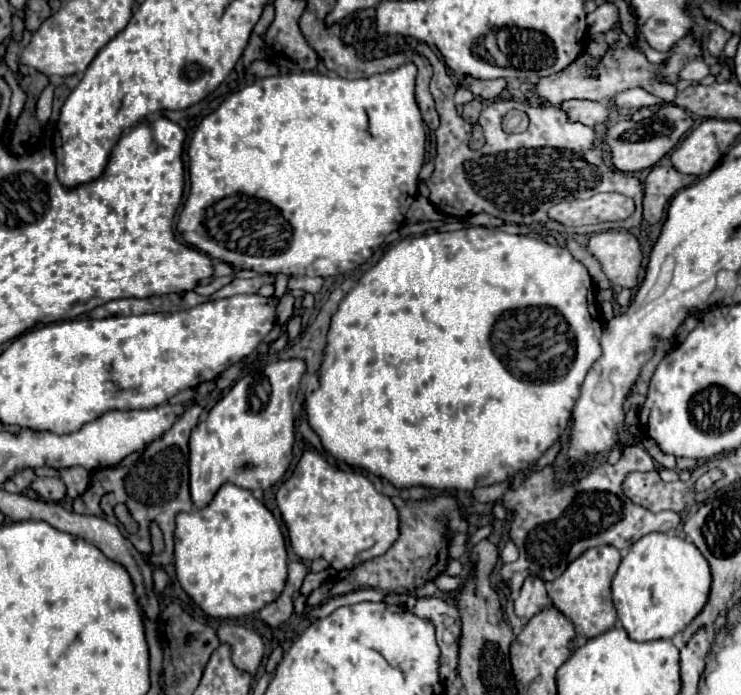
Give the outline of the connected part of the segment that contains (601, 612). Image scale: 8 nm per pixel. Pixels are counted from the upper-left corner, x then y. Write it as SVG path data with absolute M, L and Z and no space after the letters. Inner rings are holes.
M600 546L600 548L590 548L584 552L580 558L576 558L562 576L558 576L550 586L548 586L548 596L552 604L564 612L574 624L578 634L586 638L600 636L602 632L610 630L616 622L616 608L612 604L612 594L610 594L610 582L620 566L620 552L612 546Z

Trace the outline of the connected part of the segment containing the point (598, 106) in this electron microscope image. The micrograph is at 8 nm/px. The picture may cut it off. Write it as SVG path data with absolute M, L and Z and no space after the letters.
M566 100L560 104L562 110L568 112L570 120L578 120L586 126L598 126L608 120L612 108L602 102L592 102L592 100Z

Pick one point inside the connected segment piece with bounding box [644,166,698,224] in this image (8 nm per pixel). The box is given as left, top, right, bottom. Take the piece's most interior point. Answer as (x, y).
(663, 182)

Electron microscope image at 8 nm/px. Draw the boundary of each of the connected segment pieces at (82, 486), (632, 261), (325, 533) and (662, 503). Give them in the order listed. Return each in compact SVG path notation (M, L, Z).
M80 466L64 468L64 470L60 470L60 476L62 476L62 480L68 488L68 496L72 500L82 496L90 486L91 471L86 470L86 468L80 468Z
M608 230L592 234L588 250L598 258L604 274L614 286L638 286L638 272L644 256L634 234L630 234L628 230Z
M306 450L300 458L292 476L276 493L276 504L281 517L288 526L290 546L302 560L324 558L334 570L346 570L360 566L366 560L382 556L400 536L400 514L392 500L376 492L374 484L360 472L346 472L330 466L315 450Z
M656 470L630 472L622 488L624 488L624 496L628 496L634 504L650 512L662 512L662 510L682 512L686 508L686 498L692 496L690 484L680 480L664 484Z

